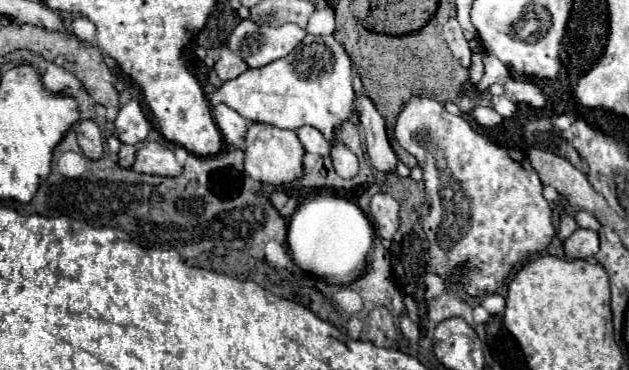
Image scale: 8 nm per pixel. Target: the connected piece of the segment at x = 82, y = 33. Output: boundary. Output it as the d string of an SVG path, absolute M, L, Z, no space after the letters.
M77 18L73 24L71 24L71 30L77 34L77 38L79 40L83 40L83 42L93 42L93 36L97 34L97 30L95 30L95 24L91 22L91 20L87 20L87 18Z

